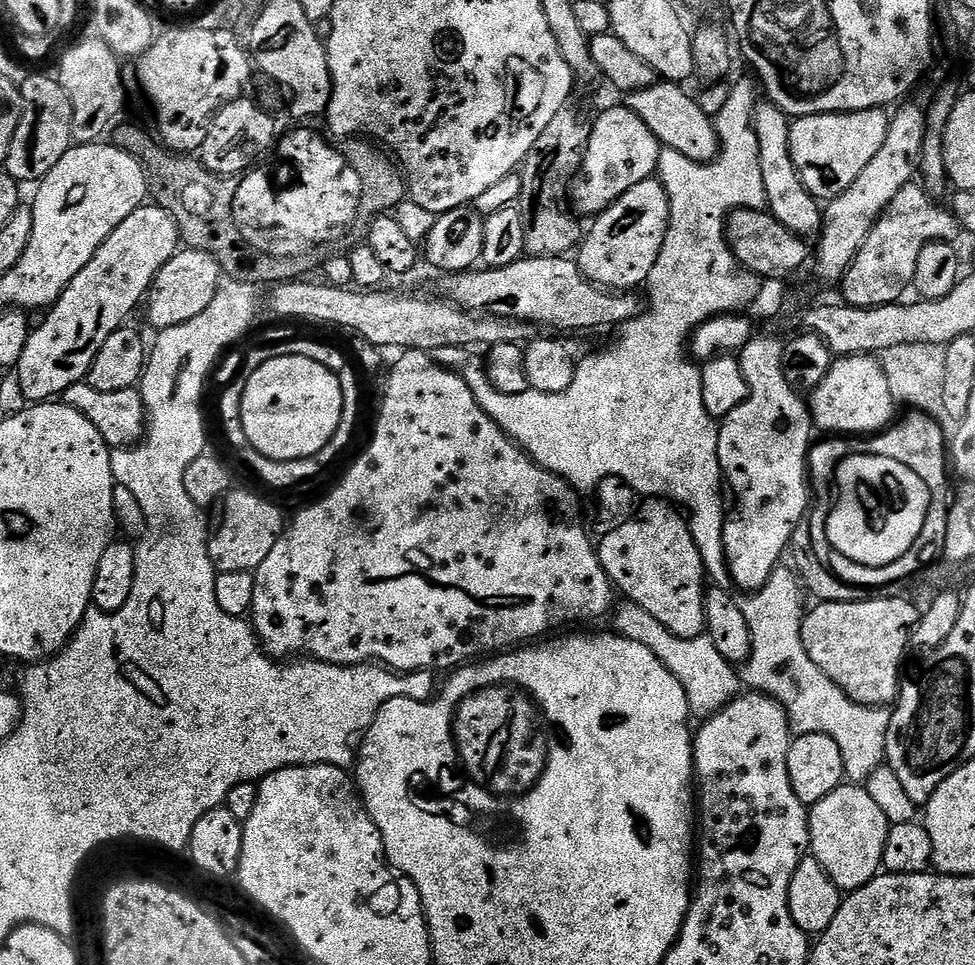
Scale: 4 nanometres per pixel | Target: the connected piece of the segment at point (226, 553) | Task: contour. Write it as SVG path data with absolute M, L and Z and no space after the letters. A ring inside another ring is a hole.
M229 491L223 501L224 517L220 525L215 525L208 542L208 557L217 573L251 572L255 573L262 562L266 562L266 554L274 550L274 542L278 542L281 532L286 527L286 516L279 512L268 500L255 496L252 492Z

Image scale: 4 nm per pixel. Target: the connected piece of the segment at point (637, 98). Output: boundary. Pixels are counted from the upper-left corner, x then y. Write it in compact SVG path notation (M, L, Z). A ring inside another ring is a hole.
M657 82L646 90L631 93L627 97L626 107L646 122L650 134L654 134L664 148L686 154L686 158L699 164L709 164L718 151L716 125L700 108L697 97L687 96L680 88L683 87L676 82Z

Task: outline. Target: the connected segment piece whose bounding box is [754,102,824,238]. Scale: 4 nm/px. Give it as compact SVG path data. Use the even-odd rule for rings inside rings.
M760 102L755 105L754 119L760 151L758 162L762 162L762 183L766 185L768 199L767 211L794 235L801 238L815 237L824 223L822 204L808 193L806 186L802 186L802 178L794 166L794 158L790 154L789 117L770 102Z

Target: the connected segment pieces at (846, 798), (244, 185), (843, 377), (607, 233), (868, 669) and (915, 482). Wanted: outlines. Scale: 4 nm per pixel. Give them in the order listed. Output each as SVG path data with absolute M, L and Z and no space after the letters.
M845 782L822 802L811 805L808 814L808 843L811 855L845 893L866 886L881 871L890 825L867 787Z
M300 128L297 132L292 132L288 137L281 139L278 149L297 168L304 172L300 184L293 188L288 188L285 192L276 193L272 189L272 180L264 172L249 171L239 177L234 194L234 222L242 234L242 238L251 248L257 252L265 252L267 256L304 256L311 248L316 248L319 244L328 244L331 240L336 240L340 235L345 235L353 221L353 209L356 208L357 192L359 184L355 170L349 168L346 158L342 158L339 147L327 144L316 132L311 132L308 128Z
M875 355L833 359L826 378L810 393L810 407L813 425L819 431L844 438L867 438L882 432L898 416L898 402L892 397L884 365Z
M659 179L643 180L638 186L630 186L622 198L618 198L606 211L599 213L591 221L592 229L587 229L582 243L579 245L578 263L584 271L584 277L591 280L593 284L605 290L636 290L645 283L654 270L654 262L658 262L658 254L662 250L662 242L666 238L668 219L670 218L670 202L666 190L660 184Z
M888 594L877 595L880 596L877 600L865 598L860 601L817 603L813 606L814 608L809 607L802 622L802 638L800 639L802 646L806 646L806 654L810 654L810 659L814 661L814 666L818 666L818 670L822 670L822 674L826 674L826 678L833 680L854 702L865 704L871 708L883 708L897 703L896 691L900 688L900 667L904 664L904 651L909 651L912 629L915 628L922 615L921 609L919 607L916 609L910 601L903 600L900 596L884 595Z
M848 456L836 467L838 495L823 521L827 543L867 568L884 568L911 552L924 529L932 495L914 470L881 456Z

